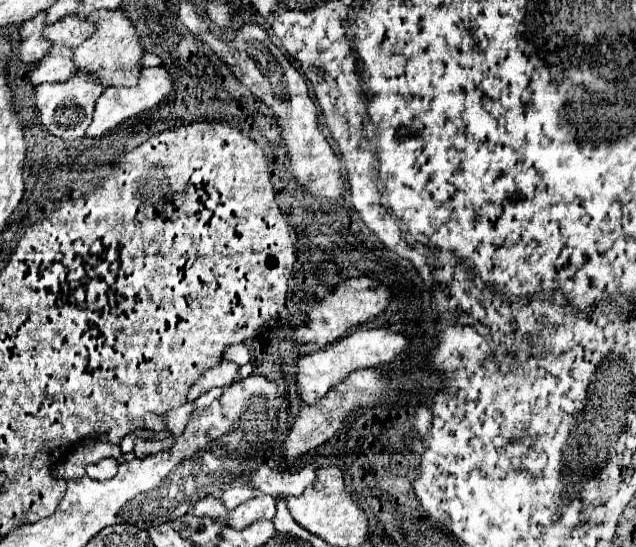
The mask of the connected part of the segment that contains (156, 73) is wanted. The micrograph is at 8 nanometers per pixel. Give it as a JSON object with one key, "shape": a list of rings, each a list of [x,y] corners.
{"shape":[[[144,67],[140,71],[136,87],[120,87],[120,89],[108,87],[108,89],[104,89],[100,99],[96,101],[94,117],[92,117],[92,123],[86,129],[86,137],[102,137],[104,133],[108,133],[118,123],[158,105],[170,91],[172,91],[172,77],[168,75],[168,71],[164,67]]]}

